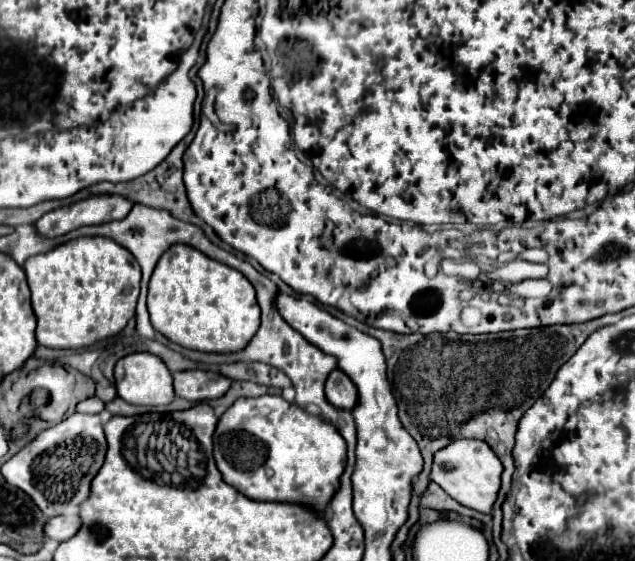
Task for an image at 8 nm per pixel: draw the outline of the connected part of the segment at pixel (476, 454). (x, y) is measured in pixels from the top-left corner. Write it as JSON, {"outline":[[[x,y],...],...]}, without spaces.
{"outline":[[[463,438],[463,440],[455,440],[435,452],[431,480],[437,482],[459,504],[469,506],[479,512],[491,512],[491,506],[493,506],[497,490],[499,490],[501,472],[503,472],[503,466],[501,466],[499,458],[495,456],[495,452],[487,446],[487,442]]]}

